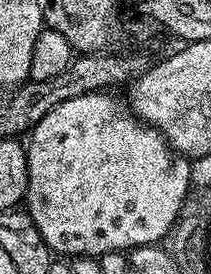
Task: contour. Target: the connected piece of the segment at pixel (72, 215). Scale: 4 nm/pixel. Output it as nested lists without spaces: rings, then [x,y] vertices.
[[[97,92],[91,94],[84,94],[80,96],[75,96],[72,100],[65,100],[62,104],[58,104],[56,108],[50,108],[50,112],[46,112],[46,116],[42,116],[39,122],[35,123],[31,127],[32,129],[32,143],[29,141],[27,143],[26,149],[28,152],[28,197],[26,199],[26,210],[27,213],[31,214],[32,219],[34,220],[36,227],[40,232],[42,232],[42,238],[47,246],[52,249],[57,255],[60,256],[99,256],[105,254],[106,252],[114,252],[115,250],[122,250],[125,252],[131,252],[136,246],[150,246],[156,243],[159,243],[160,238],[164,238],[172,230],[172,225],[180,218],[180,209],[184,206],[184,201],[188,198],[188,189],[192,186],[192,166],[193,163],[189,161],[185,155],[180,154],[177,150],[172,149],[168,145],[167,140],[164,138],[163,134],[159,130],[154,129],[154,127],[148,125],[147,122],[143,122],[142,119],[136,117],[132,113],[131,109],[126,108],[125,103],[115,98],[114,93],[112,92]]]

